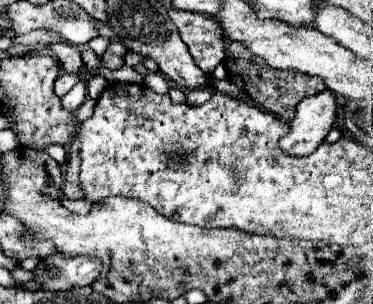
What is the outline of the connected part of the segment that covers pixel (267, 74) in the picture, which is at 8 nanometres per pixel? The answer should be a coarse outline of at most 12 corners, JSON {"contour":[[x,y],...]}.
{"contour":[[228,44],[226,70],[266,112],[294,116],[304,96],[324,80],[296,70],[274,70],[260,56]]}

